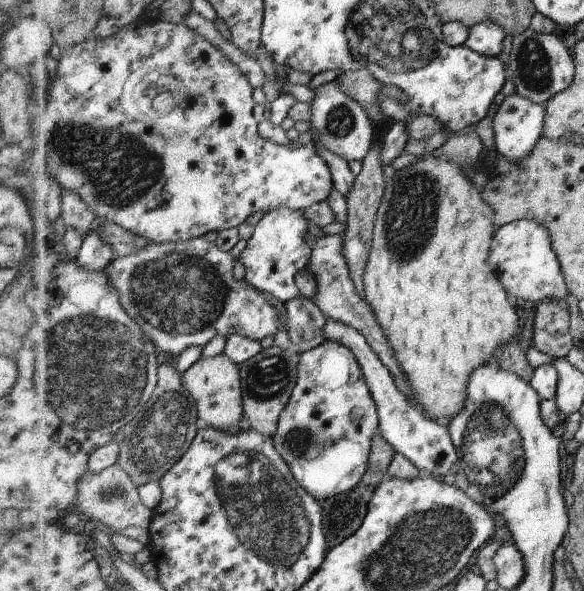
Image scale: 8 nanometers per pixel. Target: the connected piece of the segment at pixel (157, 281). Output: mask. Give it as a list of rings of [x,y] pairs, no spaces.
[[[202,236],[188,241],[151,243],[142,253],[116,257],[108,267],[108,275],[121,291],[121,305],[145,329],[148,337],[159,347],[161,356],[179,357],[188,347],[205,347],[218,335],[225,335],[227,340],[234,334],[261,340],[276,335],[282,328],[287,331],[281,311],[267,298],[266,293],[246,280],[238,281],[234,277],[238,260],[216,242],[210,243]]]

